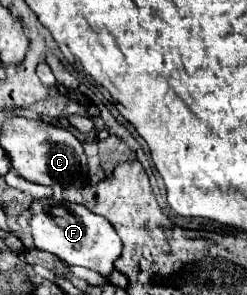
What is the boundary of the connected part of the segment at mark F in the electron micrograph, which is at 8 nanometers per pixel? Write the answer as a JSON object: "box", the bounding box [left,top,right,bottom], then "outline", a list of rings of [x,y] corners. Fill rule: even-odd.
{"box":[30,199,122,275],"outline":[[[34,199],[30,203],[30,227],[36,249],[58,255],[64,263],[82,265],[108,275],[114,269],[114,261],[122,253],[122,241],[114,227],[100,215],[88,211],[76,203],[56,203],[54,199]]]}

